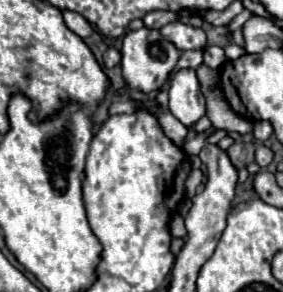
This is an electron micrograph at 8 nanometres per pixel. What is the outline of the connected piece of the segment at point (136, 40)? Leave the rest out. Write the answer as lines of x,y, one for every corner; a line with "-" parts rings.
141,28
141,30
131,30
125,38
123,38
123,48
121,48
121,70
123,70
123,78
125,82
133,88
133,90
141,90
145,94
161,90
161,86
169,80
169,74
173,72
177,60
179,60
179,50
175,50
175,46
171,46
171,42
167,42
159,30
149,30
149,28

